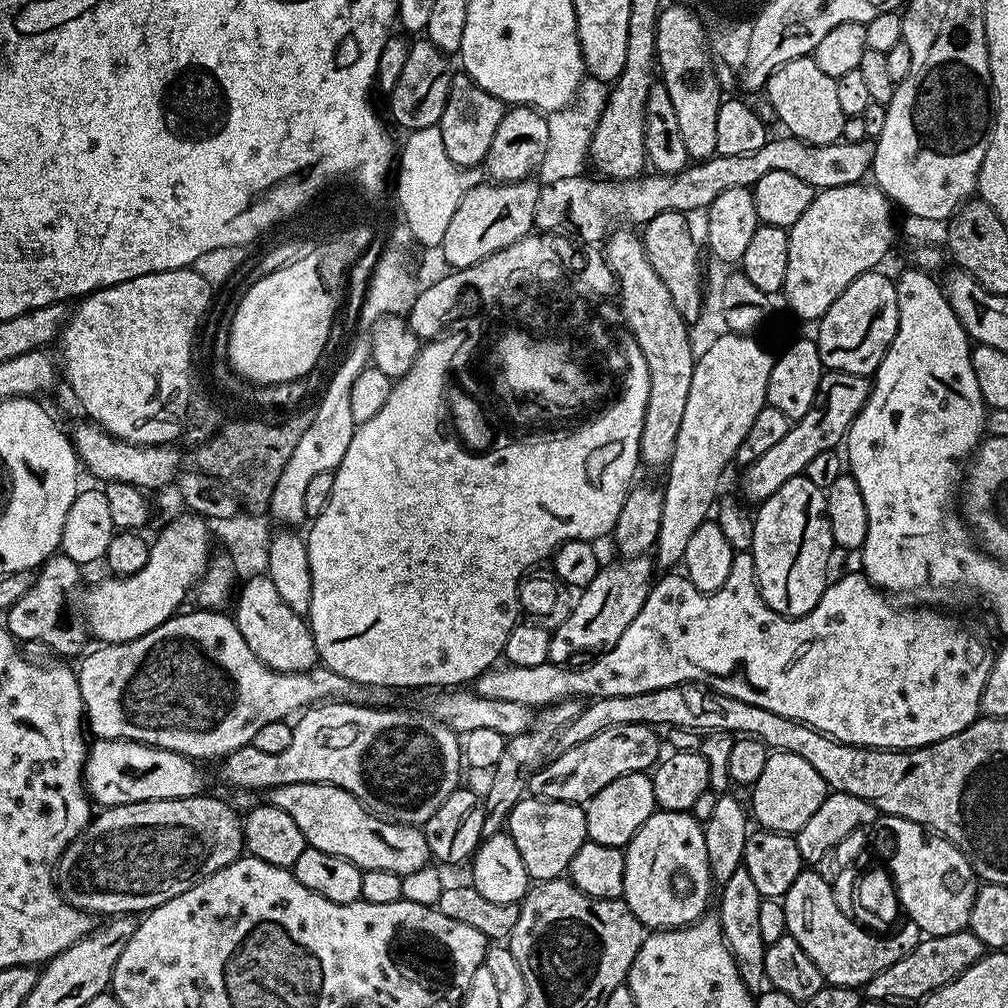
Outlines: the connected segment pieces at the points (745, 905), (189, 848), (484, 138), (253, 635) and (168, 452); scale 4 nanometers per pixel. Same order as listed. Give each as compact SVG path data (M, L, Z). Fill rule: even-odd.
M744 867L734 870L730 878L719 889L720 892L720 925L722 934L728 943L728 949L732 952L734 962L738 966L738 974L742 982L753 996L758 997L769 991L770 985L766 978L766 946L762 942L760 929L760 914L762 902L765 897L758 894L758 886L754 886L754 878Z
M201 794L174 800L147 800L104 808L80 835L66 846L54 869L54 883L60 897L70 906L89 914L143 914L170 902L198 882L239 859L243 851L244 828L240 814L224 801Z
M453 75L450 94L446 98L446 110L442 110L439 127L443 145L450 161L459 168L475 168L488 159L490 142L494 142L494 133L498 131L498 122L502 122L506 106L494 94L486 94L482 86L475 84L469 76Z
M267 574L243 581L239 585L235 604L234 619L242 638L246 638L246 646L250 646L250 650L254 650L254 654L268 668L276 672L309 672L317 667L316 643L307 619L282 602Z
M83 422L76 429L71 429L70 439L72 447L81 465L88 467L92 476L97 476L100 482L117 480L130 482L134 486L151 490L151 488L164 488L177 479L181 471L180 456L172 446L145 446L143 444L128 444L117 436L104 431L99 424Z

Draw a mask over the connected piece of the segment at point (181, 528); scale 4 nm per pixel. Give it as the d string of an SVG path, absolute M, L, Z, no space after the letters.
M183 514L177 520L172 520L160 532L160 537L151 541L148 550L148 561L142 570L138 570L129 576L117 576L107 578L101 584L96 584L86 592L86 619L88 631L97 641L106 644L121 644L130 642L134 638L142 638L150 630L162 626L171 616L181 611L184 599L189 598L190 593L195 589L197 581L208 568L210 553L208 554L208 543L213 542L214 536L210 531L209 521L203 516L195 514Z

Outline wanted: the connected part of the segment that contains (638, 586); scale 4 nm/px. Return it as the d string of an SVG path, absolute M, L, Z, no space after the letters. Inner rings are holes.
M647 555L617 559L617 564L601 567L599 574L575 597L572 613L552 632L549 661L563 665L572 656L572 652L592 652L607 649L616 644L618 638L638 618L638 610L648 601L648 592L652 589L654 564Z

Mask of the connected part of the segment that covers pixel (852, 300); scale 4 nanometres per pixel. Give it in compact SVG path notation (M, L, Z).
M873 270L854 278L854 282L850 282L850 286L846 286L846 290L840 295L838 302L834 302L834 306L830 306L830 310L826 310L826 314L820 317L818 321L820 329L814 333L814 339L825 369L871 377L875 373L876 367L882 362L882 358L898 330L896 282L891 275L883 276L882 273L883 271Z

